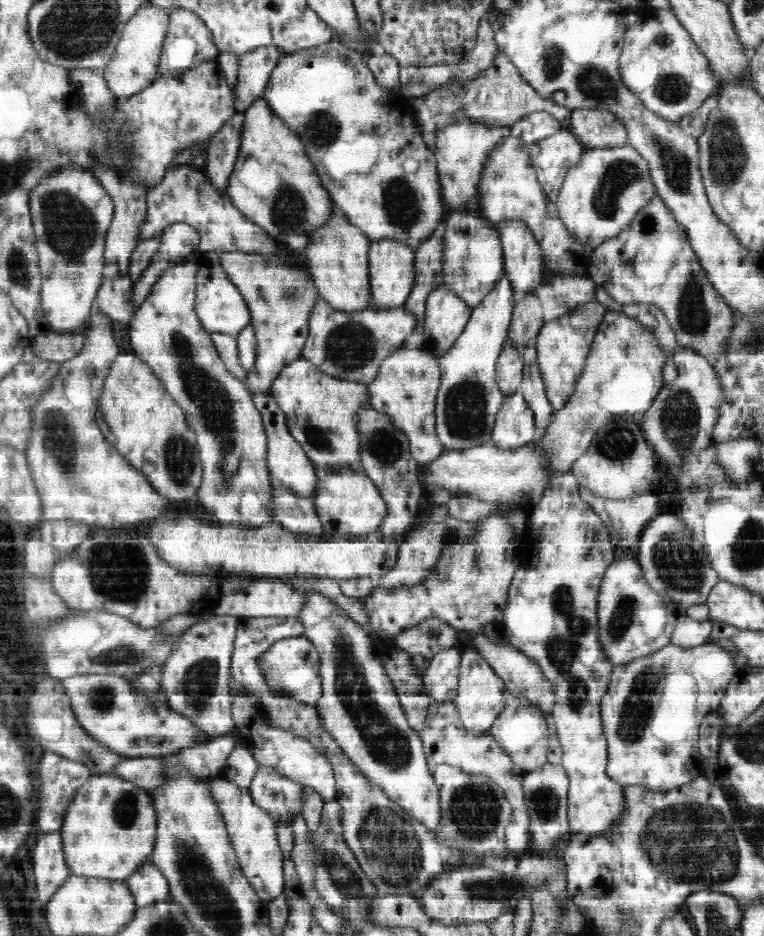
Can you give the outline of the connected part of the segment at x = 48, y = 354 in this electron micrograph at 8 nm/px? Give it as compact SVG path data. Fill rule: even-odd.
M77 331L75 336L62 333L48 334L48 336L35 336L32 340L33 343L29 346L34 349L38 358L62 364L82 352L85 335Z

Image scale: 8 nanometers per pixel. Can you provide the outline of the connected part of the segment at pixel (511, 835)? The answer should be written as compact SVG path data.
M432 698L425 716L424 728L419 735L423 740L423 751L430 770L434 770L438 765L449 764L462 768L468 774L484 773L502 787L504 794L508 796L508 801L512 802L512 806L515 807L512 812L511 825L507 828L509 851L515 856L529 847L531 830L523 793L524 776L512 773L512 768L514 768L512 757L498 746L496 739L490 734L480 735L466 729L462 724L455 701L435 701Z

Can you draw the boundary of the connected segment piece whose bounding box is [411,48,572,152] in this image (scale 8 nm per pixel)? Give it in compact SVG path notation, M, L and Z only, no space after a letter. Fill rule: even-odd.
M499 48L496 50L494 64L488 66L482 74L478 74L474 80L470 80L459 93L448 93L442 84L426 96L412 98L411 104L413 110L416 110L415 118L420 118L420 122L424 122L424 130L428 130L428 138L432 138L432 148L428 149L434 152L436 130L456 121L456 118L472 117L472 121L484 122L484 125L507 124L511 127L520 117L533 112L546 111L554 115L559 122L570 118L572 114L572 110L566 105L562 106L552 98L542 97L536 89L532 88L530 83L522 78L520 71L512 64L512 61L499 51Z

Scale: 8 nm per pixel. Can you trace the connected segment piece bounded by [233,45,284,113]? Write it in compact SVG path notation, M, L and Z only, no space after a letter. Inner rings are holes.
M268 45L256 47L239 56L237 83L233 89L236 112L244 113L255 100L262 98L272 70L283 55L278 47Z

